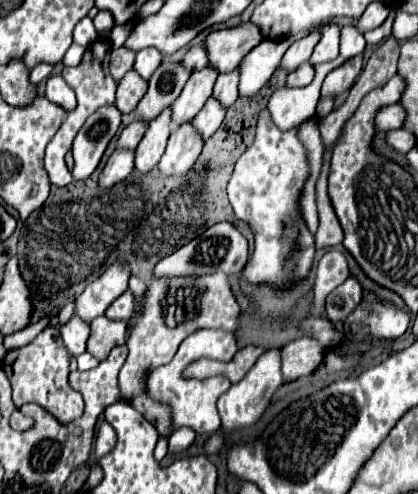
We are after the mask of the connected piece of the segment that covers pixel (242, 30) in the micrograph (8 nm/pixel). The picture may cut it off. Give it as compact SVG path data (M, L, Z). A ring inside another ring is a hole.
M243 22L233 28L223 28L211 32L207 42L209 64L215 66L221 74L239 66L239 62L263 40L261 30L253 22Z

